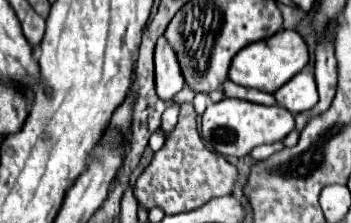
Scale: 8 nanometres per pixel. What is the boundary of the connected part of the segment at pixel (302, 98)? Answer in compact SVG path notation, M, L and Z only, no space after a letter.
M300 71L288 83L284 83L274 93L274 97L276 97L278 105L286 107L294 115L312 109L316 105L316 101L318 101L318 91L316 91L314 75L306 73L306 71Z

